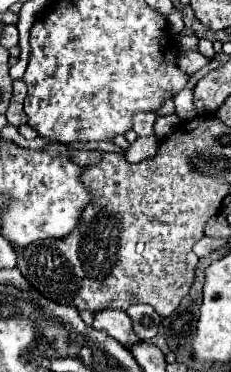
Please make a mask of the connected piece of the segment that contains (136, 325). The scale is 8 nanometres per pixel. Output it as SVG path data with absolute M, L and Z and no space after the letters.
M131 305L127 309L127 315L133 321L133 331L141 341L149 341L157 335L161 317L155 313L151 305Z

